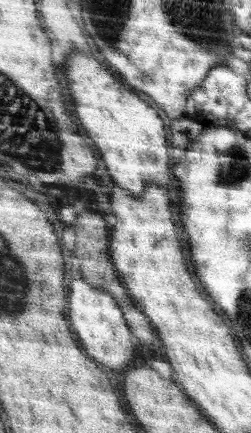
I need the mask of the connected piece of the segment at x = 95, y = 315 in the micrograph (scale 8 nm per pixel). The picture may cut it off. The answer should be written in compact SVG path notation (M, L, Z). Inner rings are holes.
M82 278L71 279L71 291L73 295L69 295L69 319L73 319L73 330L77 333L77 337L81 339L81 345L85 347L85 351L89 351L89 355L93 355L93 359L97 359L99 363L103 363L105 367L111 369L125 369L131 365L135 357L135 345L133 345L132 329L128 325L128 320L124 317L124 311L117 304L114 296L109 292L104 292L100 288L95 288Z

